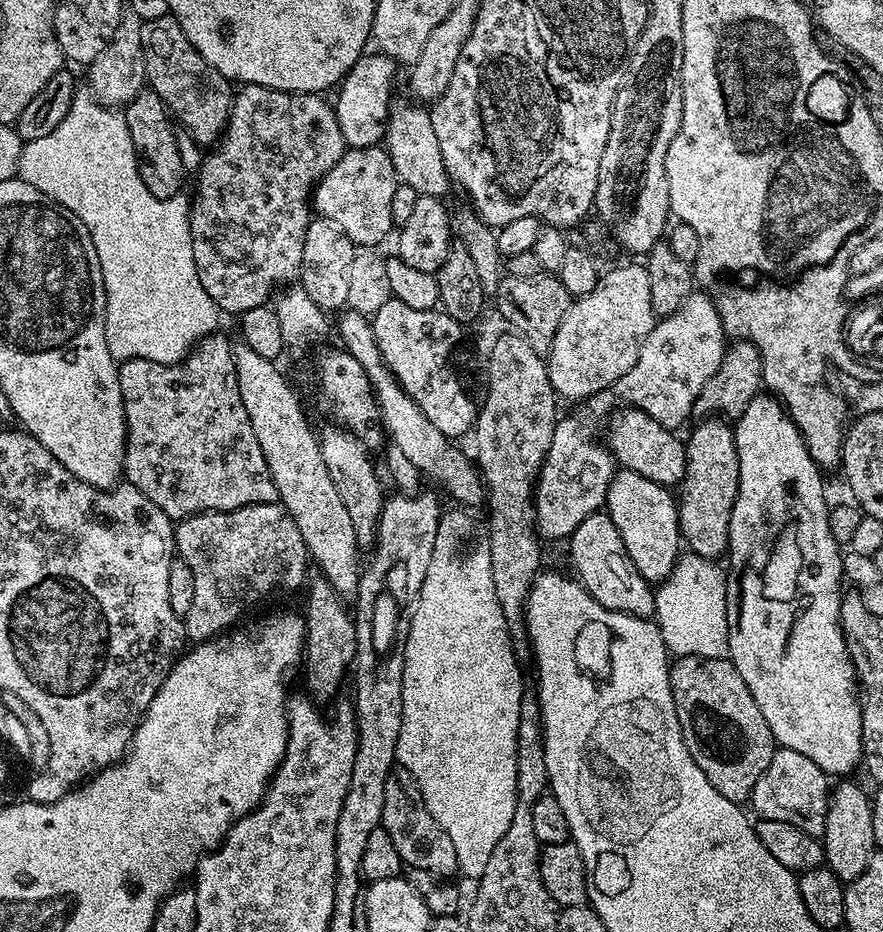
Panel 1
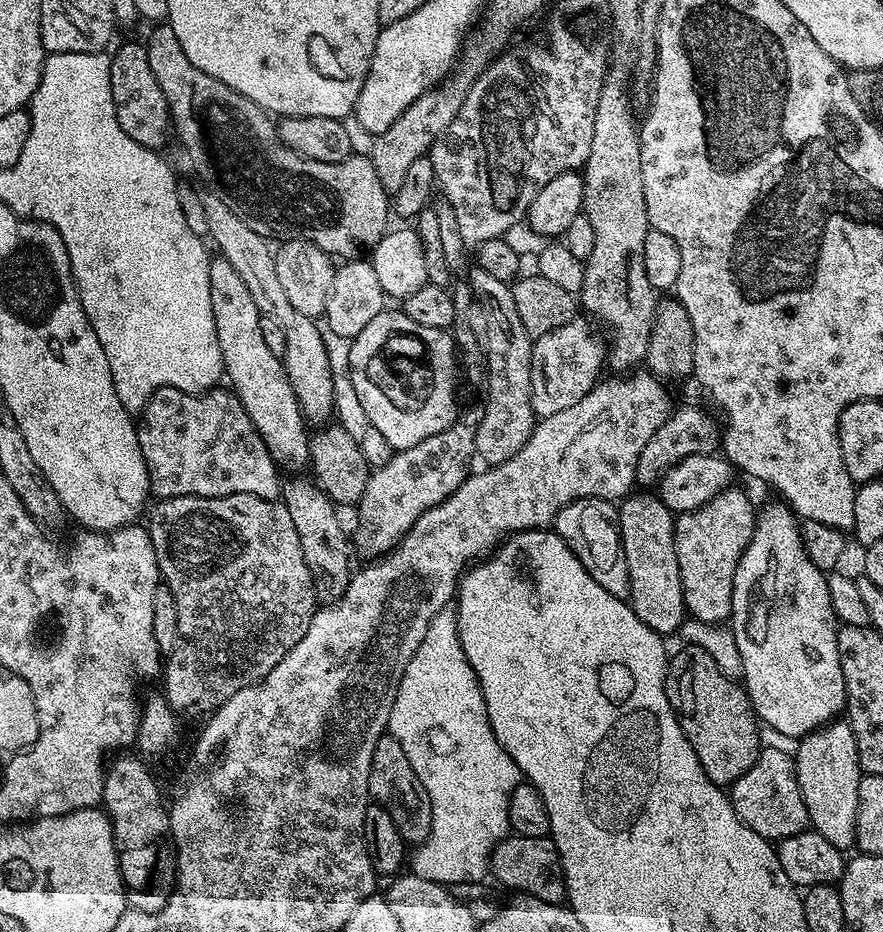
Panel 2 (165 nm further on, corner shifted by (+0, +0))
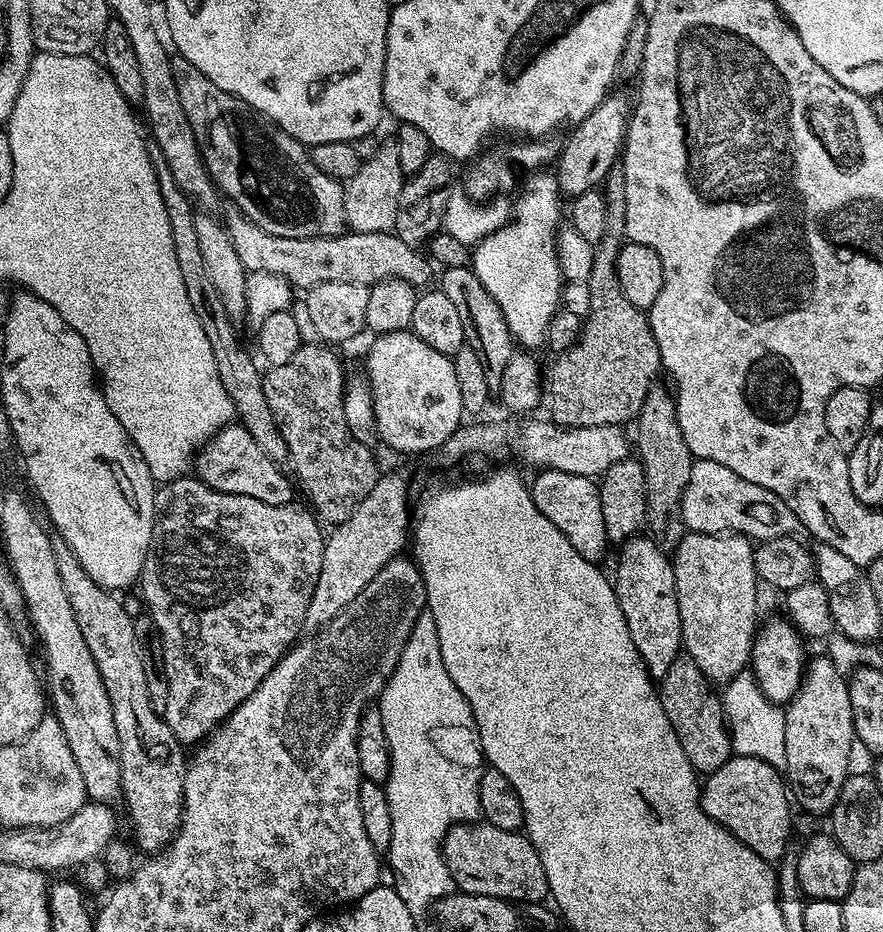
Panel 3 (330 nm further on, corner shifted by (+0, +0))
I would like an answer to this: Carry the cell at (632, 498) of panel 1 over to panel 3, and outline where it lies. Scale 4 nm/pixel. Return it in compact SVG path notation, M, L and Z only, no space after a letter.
M637 534L631 540L623 541L620 552L620 561L616 564L616 576L614 575L614 587L618 606L622 606L622 614L628 623L630 638L642 658L645 670L652 675L653 681L663 680L666 670L681 655L682 645L682 622L678 614L678 598L676 597L676 587L674 586L674 570L669 553L661 548L651 535Z

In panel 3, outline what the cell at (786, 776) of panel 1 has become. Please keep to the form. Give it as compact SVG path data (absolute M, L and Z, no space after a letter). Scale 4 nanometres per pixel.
M729 756L718 770L707 773L700 789L700 805L707 816L714 818L714 822L730 830L738 842L750 846L758 858L769 862L785 859L787 852L784 851L792 836L794 804L781 769L770 766L770 762L749 756Z

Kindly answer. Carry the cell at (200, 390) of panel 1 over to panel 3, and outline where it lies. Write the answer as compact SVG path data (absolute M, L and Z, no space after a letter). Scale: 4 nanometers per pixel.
M239 422L218 430L194 457L195 475L214 490L222 490L226 494L246 494L246 498L258 498L258 502L266 502L270 506L293 503L293 481L288 481L276 468L279 468L277 461L268 457L266 450L262 450L262 446L250 438Z

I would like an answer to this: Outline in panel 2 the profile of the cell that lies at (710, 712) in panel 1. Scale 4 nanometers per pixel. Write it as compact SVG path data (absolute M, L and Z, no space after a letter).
M693 644L680 646L677 652L671 653L668 661L668 673L664 676L664 693L676 715L678 726L682 726L682 734L694 746L694 754L698 754L698 762L702 762L702 770L706 770L706 778L721 786L731 786L758 758L762 741L760 741L761 725L748 701L748 693L737 681L726 678L718 666L714 666L714 658Z

